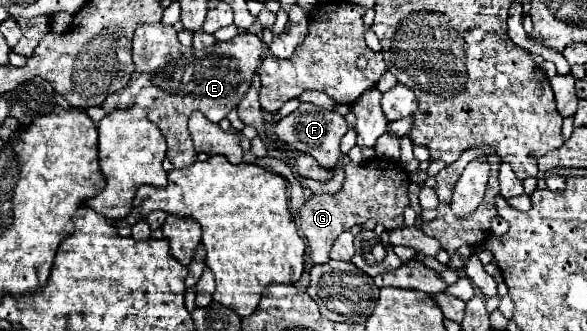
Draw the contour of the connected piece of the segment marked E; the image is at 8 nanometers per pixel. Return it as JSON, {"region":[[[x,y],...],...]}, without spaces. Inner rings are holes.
{"region":[[[140,24],[132,40],[134,72],[130,82],[108,96],[102,110],[108,114],[126,104],[138,104],[146,116],[160,128],[166,138],[166,156],[174,168],[186,168],[194,164],[196,150],[188,132],[188,116],[194,110],[206,114],[208,120],[220,122],[232,108],[238,106],[242,96],[248,92],[252,78],[264,58],[264,42],[256,34],[238,34],[228,42],[218,42],[204,50],[184,48],[178,40],[174,26]]]}

